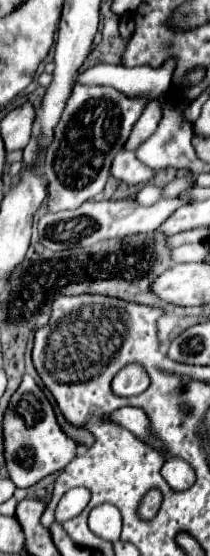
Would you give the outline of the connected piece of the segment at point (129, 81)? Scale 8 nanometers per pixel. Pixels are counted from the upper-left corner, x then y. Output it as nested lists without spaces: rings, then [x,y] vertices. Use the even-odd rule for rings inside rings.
[[[173,61],[161,65],[159,69],[151,67],[121,67],[121,65],[107,65],[97,63],[83,73],[77,73],[75,83],[81,85],[107,85],[121,91],[127,97],[145,97],[157,99],[169,91],[173,73]]]

